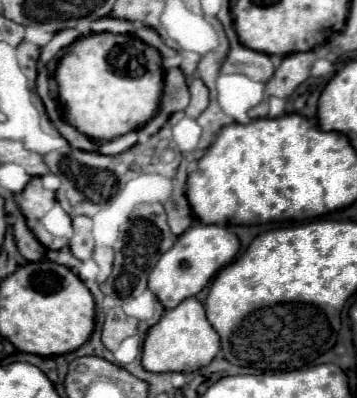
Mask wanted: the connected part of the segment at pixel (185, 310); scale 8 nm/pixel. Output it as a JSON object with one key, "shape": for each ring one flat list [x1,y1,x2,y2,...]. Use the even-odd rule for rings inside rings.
{"shape":[[191,297,179,303,175,309,165,311,159,323,149,329,143,345,143,367,151,373,197,371,201,367,207,367,219,353,219,349,219,335,215,335,215,329,207,323,203,305,195,297]]}

